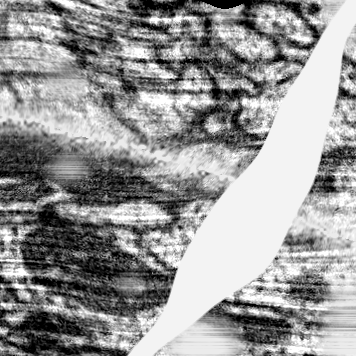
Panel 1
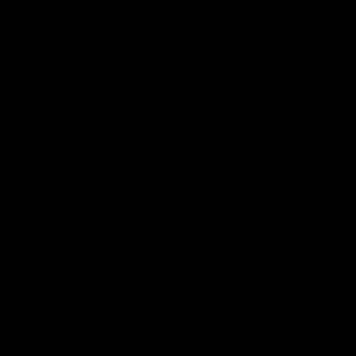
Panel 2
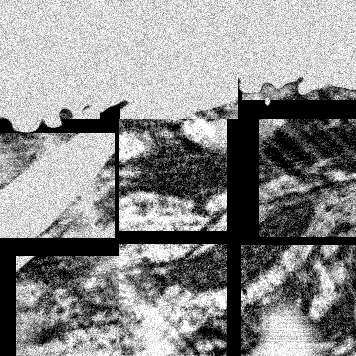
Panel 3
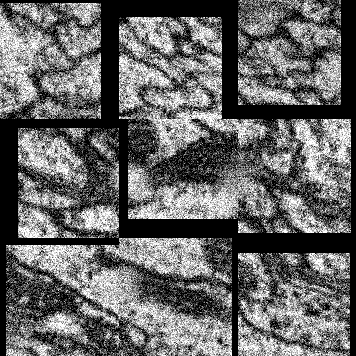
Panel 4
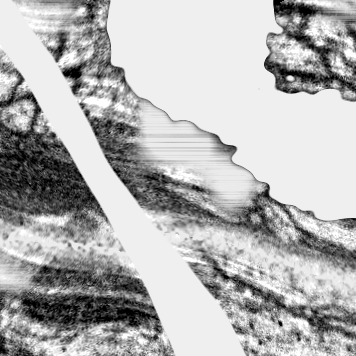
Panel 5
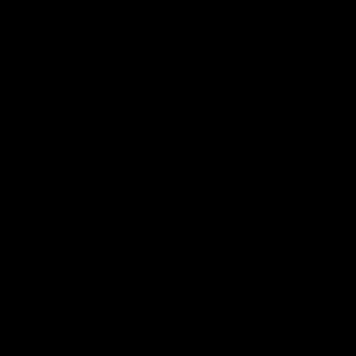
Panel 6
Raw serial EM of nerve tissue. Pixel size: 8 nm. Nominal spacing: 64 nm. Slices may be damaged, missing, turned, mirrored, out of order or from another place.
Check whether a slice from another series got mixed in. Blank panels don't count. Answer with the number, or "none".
none

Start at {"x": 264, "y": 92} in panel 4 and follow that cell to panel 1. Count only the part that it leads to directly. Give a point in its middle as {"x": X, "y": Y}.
{"x": 223, "y": 84}

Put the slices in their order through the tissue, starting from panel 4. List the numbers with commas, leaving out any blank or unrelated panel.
4, 3, 1, 5

